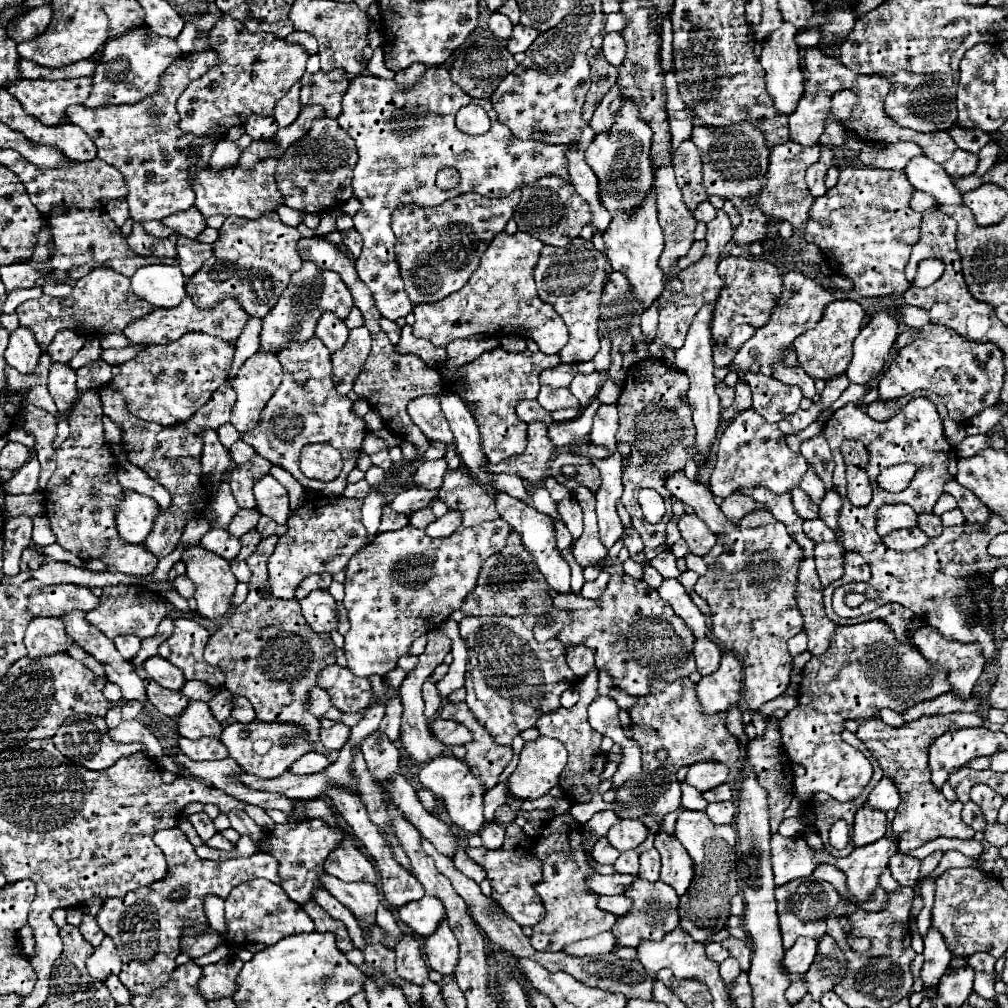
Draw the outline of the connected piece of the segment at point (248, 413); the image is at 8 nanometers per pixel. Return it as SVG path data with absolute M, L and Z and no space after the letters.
M258 350L254 356L250 356L238 370L238 374L230 380L234 392L238 394L238 400L232 408L232 416L230 416L230 424L234 424L234 428L244 434L246 430L254 428L258 418L260 418L260 410L264 408L264 404L270 400L270 396L274 394L274 390L278 388L278 384L282 382L282 366L276 358L274 352L262 352Z

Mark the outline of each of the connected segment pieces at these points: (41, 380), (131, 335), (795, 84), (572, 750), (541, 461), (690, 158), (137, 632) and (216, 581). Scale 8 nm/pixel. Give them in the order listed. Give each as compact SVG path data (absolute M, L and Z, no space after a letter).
M42 354L38 368L32 374L20 374L18 370L8 366L6 378L8 378L8 386L12 388L12 392L18 392L22 396L22 404L34 404L38 408L44 408L50 414L58 414L56 404L46 388L48 366L50 366L50 356Z
M184 296L182 304L178 304L178 308L156 308L150 314L142 316L140 320L134 320L126 330L126 338L130 340L130 344L170 344L178 338L182 338L186 332L204 332L216 338L222 338L226 342L236 342L240 332L244 330L244 324L248 322L248 314L242 310L242 306L238 304L238 298L226 298L222 302L218 302L214 308L204 310L198 308L190 296Z
M784 22L778 30L774 30L770 36L766 36L764 48L760 54L760 64L766 72L764 74L766 90L774 100L774 108L782 114L792 114L804 92L804 78L802 78L798 60L800 60L800 54L798 54L798 46L794 44L794 28L790 28L790 24Z
M594 670L586 678L582 678L576 684L576 688L580 690L580 700L576 702L576 706L558 708L556 712L550 712L550 714L542 716L536 724L536 728L542 736L560 740L568 750L568 764L566 764L566 772L562 772L560 784L602 784L602 772L606 768L608 758L600 748L602 734L594 732L594 728L590 728L588 714L586 714L590 702L598 696L598 670Z
M532 422L528 426L528 446L524 454L504 460L502 464L488 464L488 470L496 474L518 474L532 484L542 484L548 472L548 464L554 460L556 448L550 446L550 438L546 434L546 426L542 422Z
M690 140L682 142L680 148L674 150L674 172L684 204L690 212L694 212L700 202L708 200L708 194L702 186L702 160L698 156L698 148Z
M106 586L104 594L100 596L100 606L86 612L86 620L102 630L108 638L116 638L122 634L134 634L138 638L148 638L156 634L160 620L166 616L166 600L152 592L138 586Z
M190 548L182 554L182 560L186 564L186 576L196 584L196 592L194 592L194 600L198 604L196 612L208 620L220 620L224 616L228 616L230 608L232 608L232 594L236 588L236 578L230 570L230 562L218 558L216 554L204 550L204 548Z

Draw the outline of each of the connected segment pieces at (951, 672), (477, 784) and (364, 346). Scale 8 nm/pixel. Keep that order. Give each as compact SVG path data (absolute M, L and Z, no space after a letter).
M924 624L916 634L914 634L914 644L916 648L922 652L922 656L930 662L930 664L938 664L938 666L944 666L946 668L946 680L950 682L952 690L958 698L970 698L972 696L972 688L976 684L976 680L980 678L982 674L982 668L984 668L984 658L982 658L982 652L978 648L978 644L960 644L960 642L954 642L954 640L946 640L942 638L934 628L930 628L928 624Z
M440 756L430 760L428 764L422 766L418 780L424 788L428 788L436 798L440 798L452 818L452 822L462 828L468 834L478 834L484 826L484 784L482 780L478 780L478 776L474 776L472 768L466 766L466 760L460 760L456 756Z
M366 326L352 328L346 344L338 352L332 352L332 380L338 394L348 394L352 390L354 378L358 376L368 352L370 332Z

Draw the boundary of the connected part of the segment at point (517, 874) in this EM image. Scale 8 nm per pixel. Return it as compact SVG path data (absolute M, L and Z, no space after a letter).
M466 848L466 854L486 870L488 880L492 884L492 900L496 900L518 926L534 926L542 920L544 904L532 888L542 878L542 864L532 850L516 848L490 852L486 848Z

